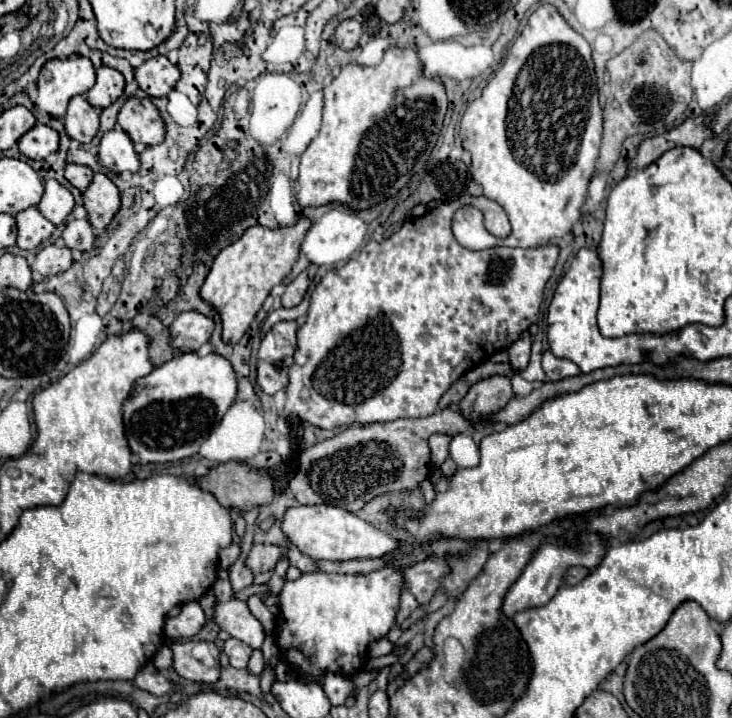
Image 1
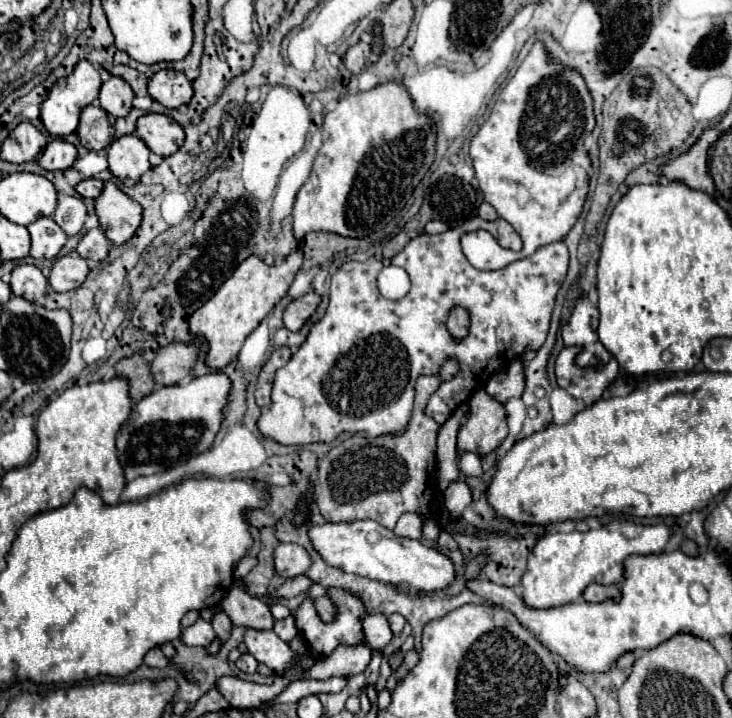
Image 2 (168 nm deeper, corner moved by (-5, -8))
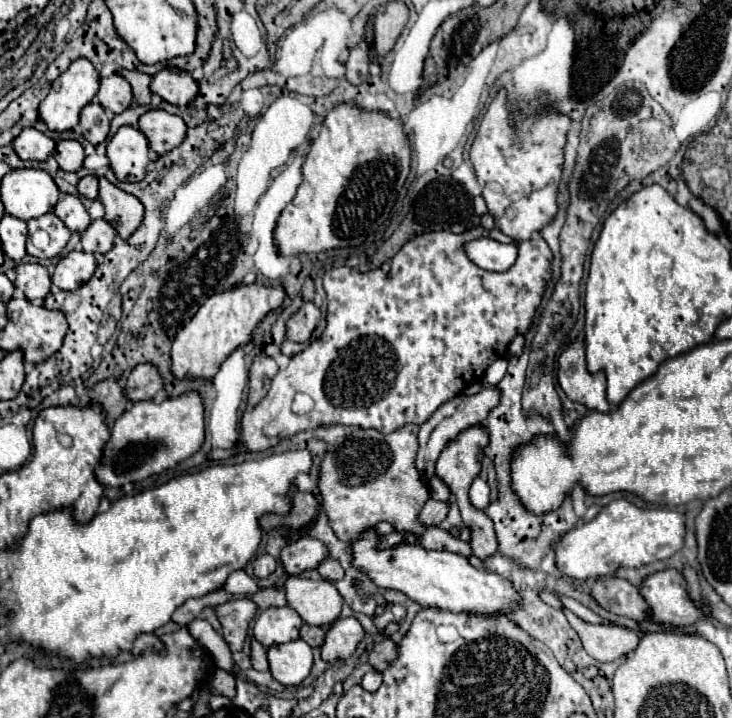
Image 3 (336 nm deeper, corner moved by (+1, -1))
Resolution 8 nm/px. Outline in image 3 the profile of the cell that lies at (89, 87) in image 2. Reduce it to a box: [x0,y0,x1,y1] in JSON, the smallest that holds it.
[40,59,100,131]

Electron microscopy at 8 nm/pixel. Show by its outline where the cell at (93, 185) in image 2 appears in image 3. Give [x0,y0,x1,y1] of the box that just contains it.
[76,175,98,199]

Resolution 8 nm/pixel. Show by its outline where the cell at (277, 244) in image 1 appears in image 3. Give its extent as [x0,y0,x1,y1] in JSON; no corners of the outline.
[172,283,284,381]

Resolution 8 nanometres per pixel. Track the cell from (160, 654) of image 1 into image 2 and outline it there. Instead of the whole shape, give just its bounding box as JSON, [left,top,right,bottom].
[144,648,168,668]

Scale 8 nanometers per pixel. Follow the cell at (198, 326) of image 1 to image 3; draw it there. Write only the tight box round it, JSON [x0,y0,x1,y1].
[124,365,162,403]

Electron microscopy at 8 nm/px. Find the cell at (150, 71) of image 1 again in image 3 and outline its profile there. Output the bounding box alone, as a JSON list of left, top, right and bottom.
[150,67,198,105]

